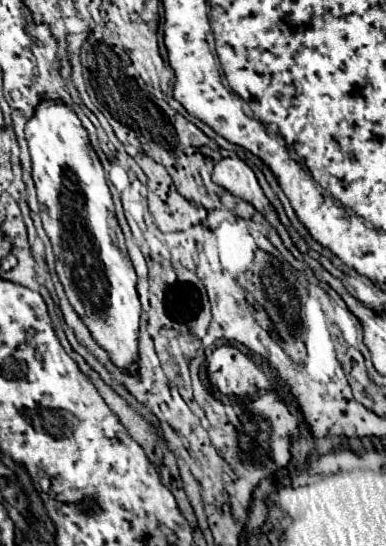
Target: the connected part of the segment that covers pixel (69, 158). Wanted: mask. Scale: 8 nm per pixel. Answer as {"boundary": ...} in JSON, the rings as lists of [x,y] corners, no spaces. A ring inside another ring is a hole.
{"boundary":[[[43,100],[27,122],[25,136],[33,162],[39,216],[53,246],[59,282],[73,310],[93,334],[93,340],[109,354],[117,368],[135,376],[139,370],[137,338],[141,316],[135,290],[137,274],[115,218],[103,166],[79,118],[63,102]]]}

